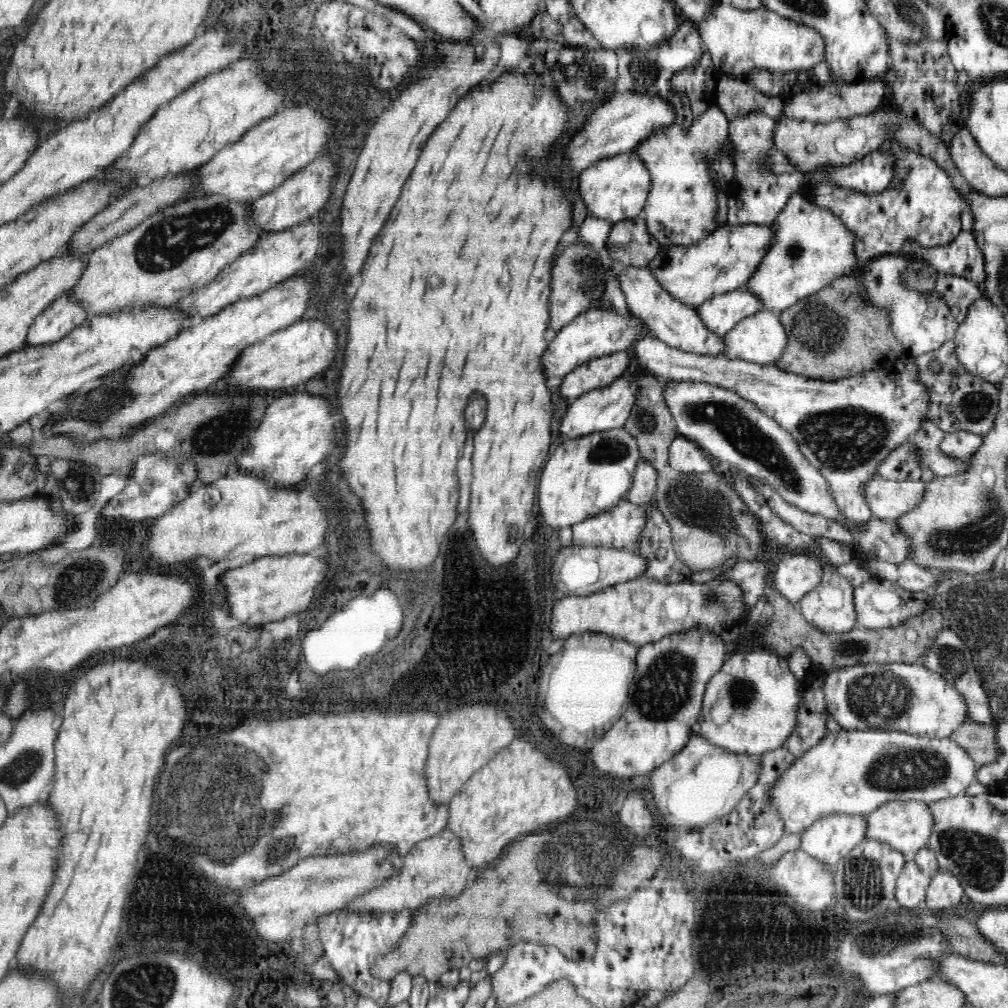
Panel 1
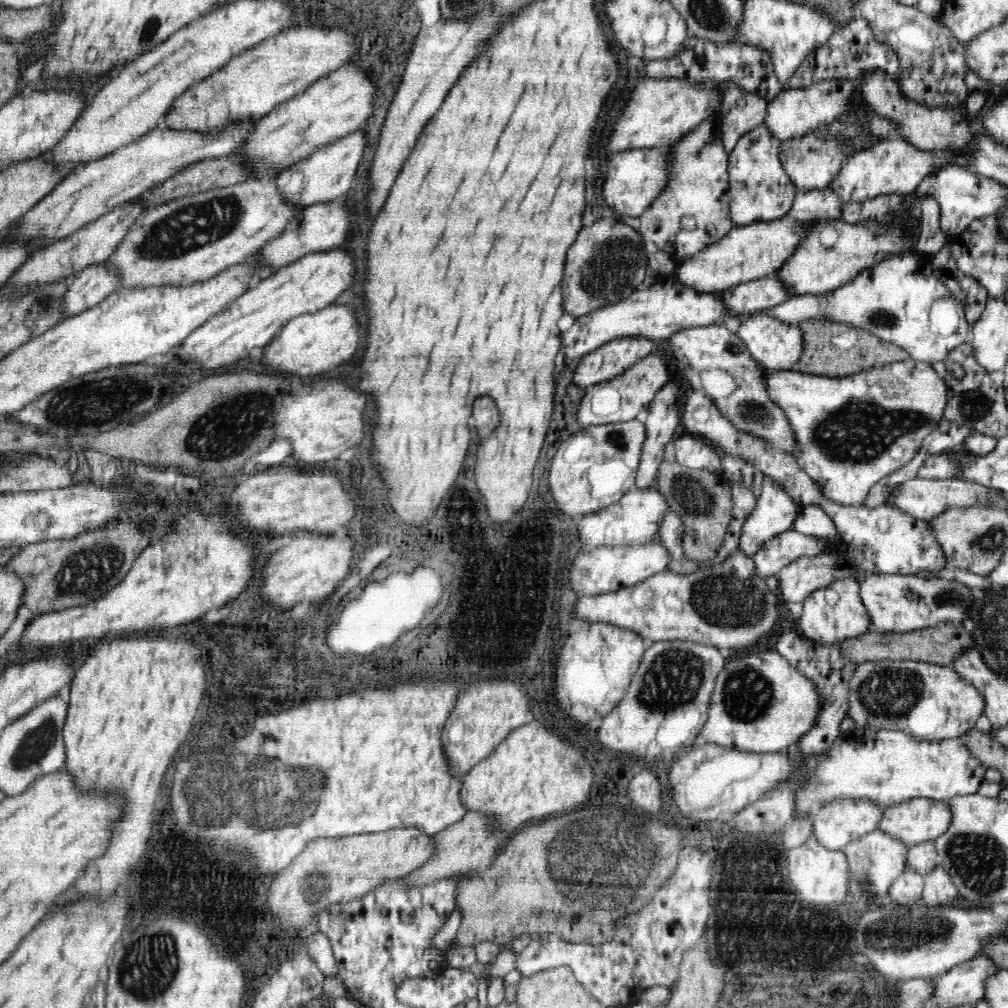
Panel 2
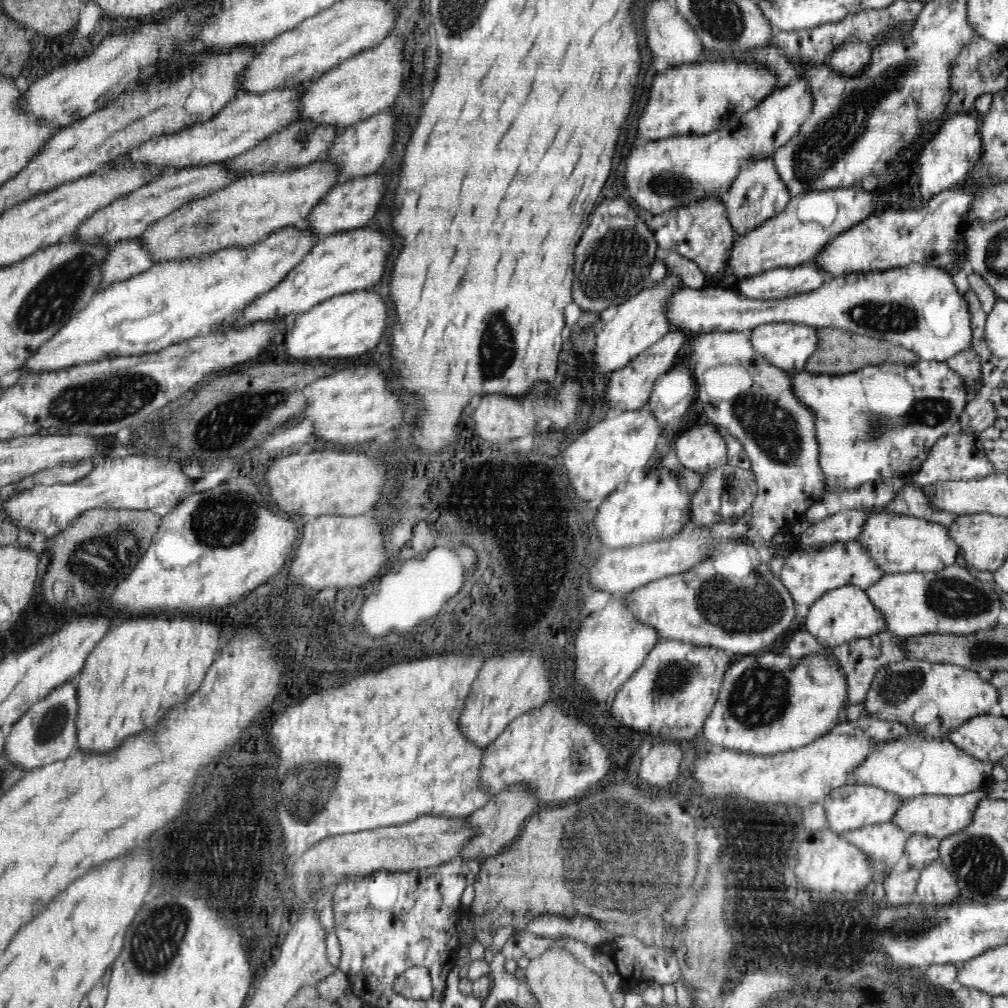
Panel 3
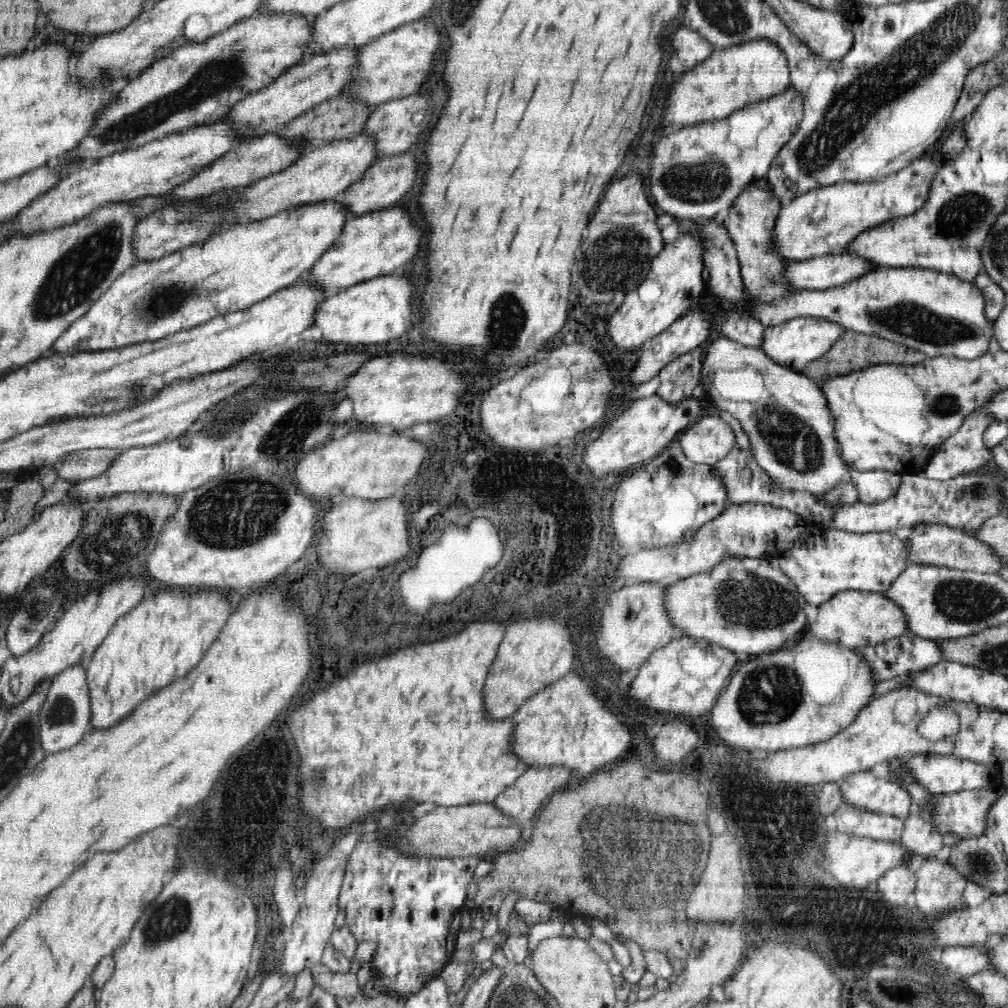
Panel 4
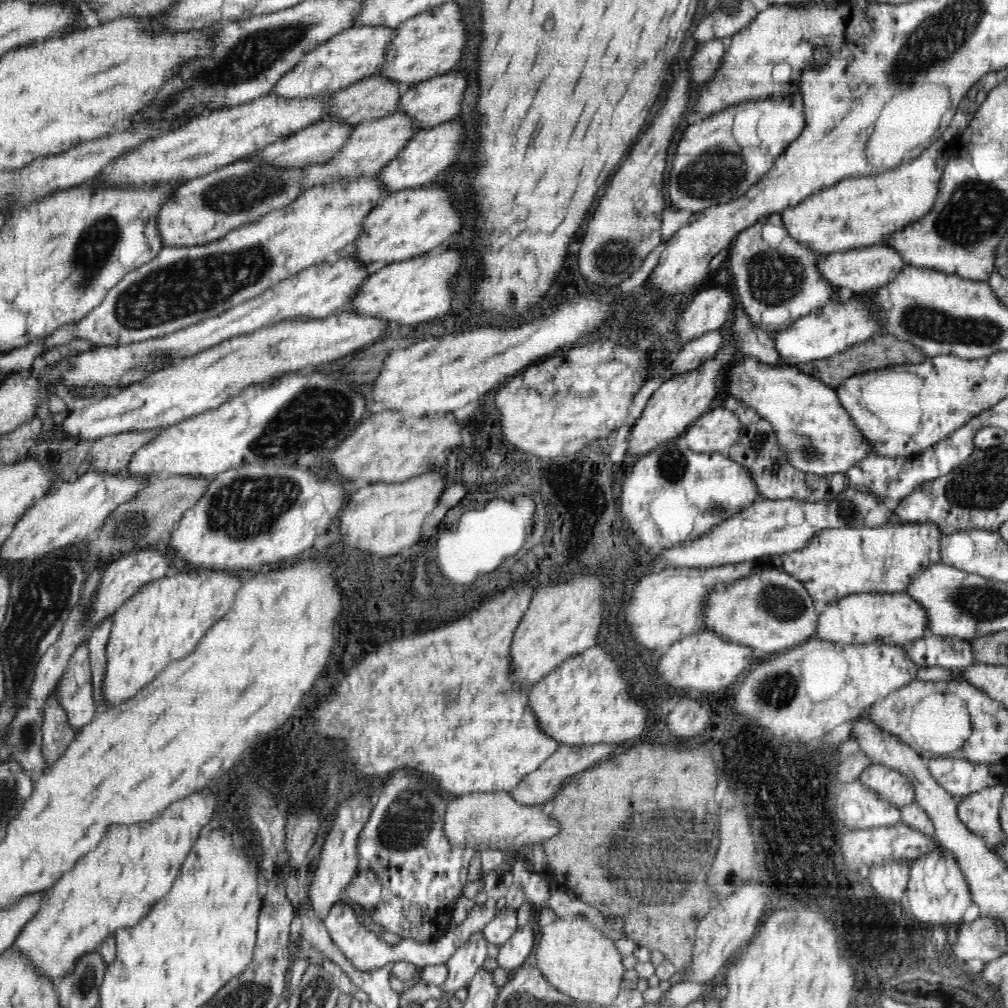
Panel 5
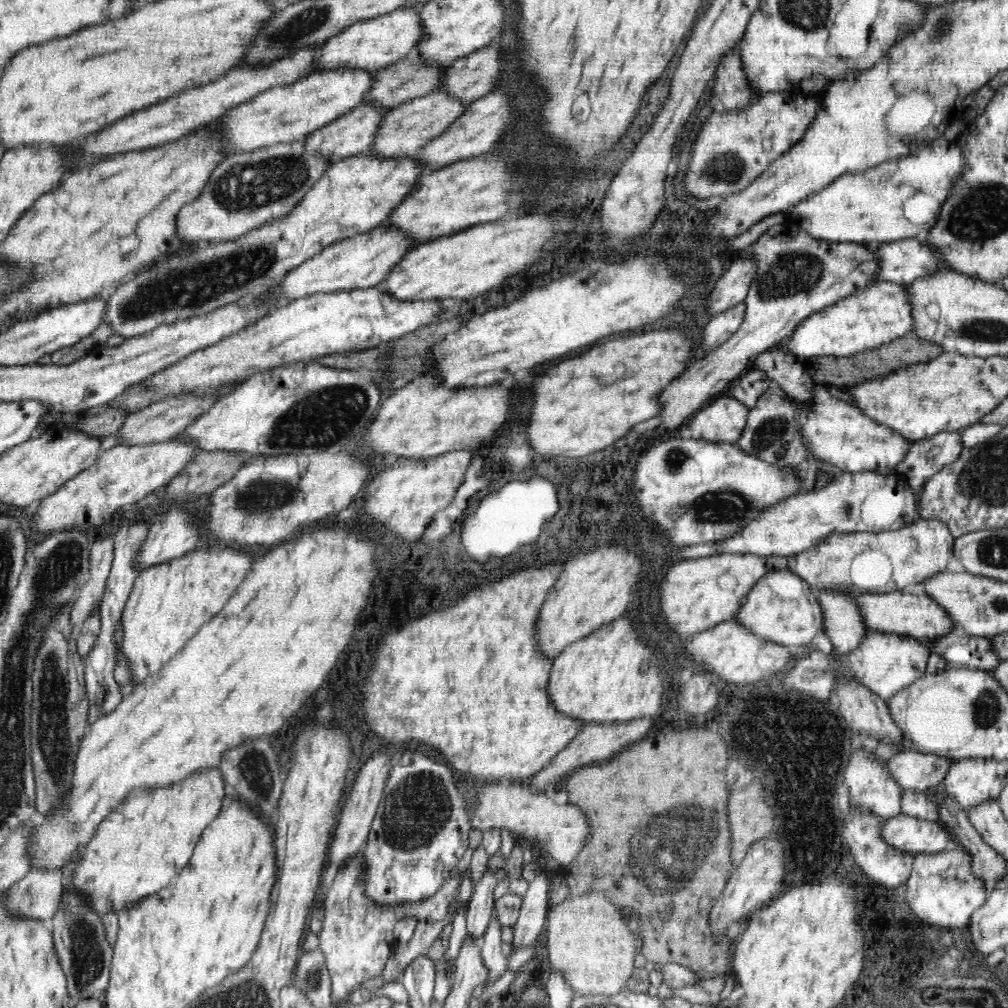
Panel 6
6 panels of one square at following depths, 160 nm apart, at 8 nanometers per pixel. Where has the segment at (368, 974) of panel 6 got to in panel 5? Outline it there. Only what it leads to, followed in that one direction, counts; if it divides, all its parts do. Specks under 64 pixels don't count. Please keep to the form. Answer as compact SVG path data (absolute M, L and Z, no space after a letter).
M488 897L484 904L474 906L468 913L467 919L462 924L459 924L454 931L444 934L443 940L438 940L434 944L423 945L414 939L402 939L397 945L388 945L382 941L374 931L365 927L358 921L358 916L352 909L351 902L346 898L339 900L338 904L334 905L326 917L325 927L329 932L331 941L337 946L337 949L343 953L346 960L349 960L356 970L362 972L370 972L374 969L382 968L386 965L392 965L394 962L416 962L416 968L425 967L433 964L446 963L452 955L464 944L468 937L474 932L482 931L483 928L494 918L496 914L496 901Z

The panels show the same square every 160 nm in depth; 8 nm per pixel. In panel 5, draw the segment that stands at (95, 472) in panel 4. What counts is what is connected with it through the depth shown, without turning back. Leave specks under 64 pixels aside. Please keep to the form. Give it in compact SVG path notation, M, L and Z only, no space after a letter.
M161 431L120 433L99 438L90 448L90 468L106 473L121 470L143 443L150 442Z

